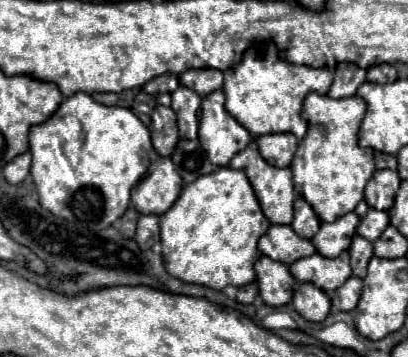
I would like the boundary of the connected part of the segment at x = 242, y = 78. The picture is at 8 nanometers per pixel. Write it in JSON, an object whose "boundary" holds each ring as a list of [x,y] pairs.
{"boundary":[[[261,41],[243,53],[243,59],[237,67],[227,69],[225,73],[225,109],[253,135],[267,133],[295,133],[303,137],[309,129],[309,123],[301,117],[303,99],[315,91],[325,95],[333,81],[333,71],[329,69],[311,69],[307,65],[293,65],[279,59],[277,47],[271,41]]]}

